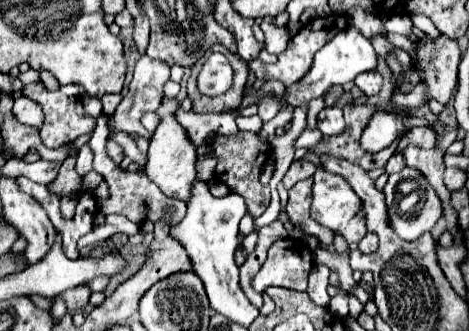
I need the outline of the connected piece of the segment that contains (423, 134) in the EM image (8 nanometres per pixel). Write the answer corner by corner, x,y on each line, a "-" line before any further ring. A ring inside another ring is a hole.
411,128
411,130
405,134
405,138
401,138
401,144
397,146
395,154
397,154
397,152
401,154
409,144
429,150
429,148
435,146
435,140
437,140
437,138
435,138
435,132
433,132
431,128

